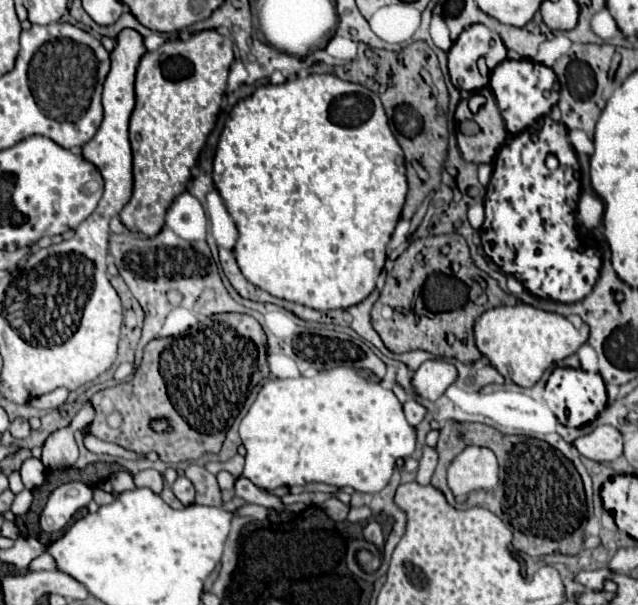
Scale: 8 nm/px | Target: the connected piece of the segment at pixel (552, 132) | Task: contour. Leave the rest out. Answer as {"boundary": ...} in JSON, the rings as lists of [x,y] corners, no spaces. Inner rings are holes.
{"boundary":[[[549,116],[541,120],[541,130],[537,134],[537,142],[531,140],[529,130],[517,134],[509,144],[505,144],[495,162],[491,182],[487,186],[485,196],[485,222],[479,230],[481,246],[485,256],[489,256],[499,270],[515,276],[525,290],[533,296],[547,298],[553,302],[571,304],[583,300],[597,282],[601,270],[601,252],[595,246],[585,246],[577,234],[577,200],[579,200],[579,162],[573,154],[573,148],[567,140],[567,128],[561,122],[553,122]],[[547,154],[555,154],[559,160],[557,170],[547,170],[545,158]]]}

